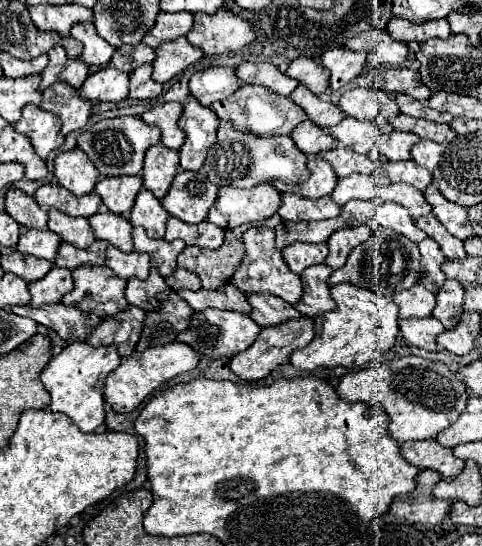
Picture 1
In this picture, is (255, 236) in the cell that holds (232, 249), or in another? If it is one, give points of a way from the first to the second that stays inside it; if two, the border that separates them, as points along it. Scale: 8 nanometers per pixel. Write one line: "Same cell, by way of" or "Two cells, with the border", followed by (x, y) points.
Two cells, with the border (229, 282), (234, 271), (239, 268), (244, 258), (245, 247), (242, 243), (242, 237), (252, 225)

